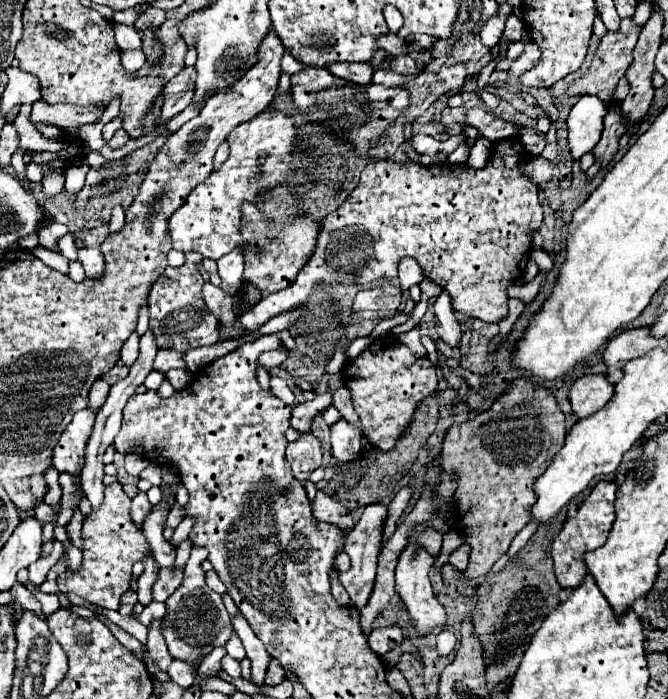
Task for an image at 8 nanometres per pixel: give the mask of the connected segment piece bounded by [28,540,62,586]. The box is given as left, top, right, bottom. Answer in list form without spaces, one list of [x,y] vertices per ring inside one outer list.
[[[56,540],[52,552],[50,552],[48,556],[40,558],[38,562],[34,562],[34,564],[28,568],[28,570],[30,570],[30,580],[40,586],[40,584],[46,580],[46,574],[50,572],[50,568],[52,568],[60,558],[62,558],[62,544]]]

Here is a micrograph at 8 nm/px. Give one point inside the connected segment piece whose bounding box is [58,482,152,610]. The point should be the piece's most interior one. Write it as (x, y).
(112, 542)

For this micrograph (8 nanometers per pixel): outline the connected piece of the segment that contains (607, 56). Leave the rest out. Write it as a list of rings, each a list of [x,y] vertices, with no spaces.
[[[622,18],[620,20],[620,28],[616,32],[606,32],[604,38],[600,40],[600,46],[592,58],[592,64],[588,68],[588,72],[584,76],[580,76],[568,90],[566,90],[566,96],[584,96],[584,94],[590,94],[590,96],[598,96],[610,112],[618,110],[620,104],[614,100],[614,90],[616,90],[616,84],[620,78],[626,76],[626,70],[630,68],[630,62],[632,62],[632,52],[634,52],[634,46],[638,42],[638,34],[642,32],[642,26],[636,24],[632,18]]]

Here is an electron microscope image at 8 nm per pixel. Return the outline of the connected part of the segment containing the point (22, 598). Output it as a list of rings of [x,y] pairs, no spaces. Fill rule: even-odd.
[[[16,584],[16,586],[14,586],[14,590],[10,590],[10,594],[14,596],[14,602],[18,602],[20,606],[24,606],[24,608],[28,608],[30,612],[38,614],[38,618],[46,620],[46,614],[40,610],[40,608],[42,608],[42,606],[40,606],[40,602],[36,600],[36,596],[34,596],[28,588],[24,588],[22,584]]]

